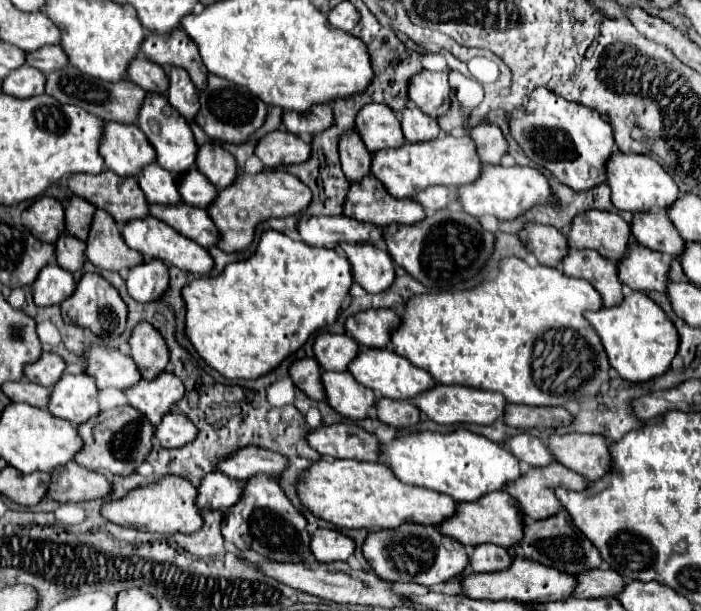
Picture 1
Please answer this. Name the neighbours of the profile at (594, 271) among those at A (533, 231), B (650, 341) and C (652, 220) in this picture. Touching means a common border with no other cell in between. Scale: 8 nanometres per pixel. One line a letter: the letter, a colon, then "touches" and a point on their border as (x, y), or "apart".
A: touches (564, 258)
B: touches (614, 305)
C: apart

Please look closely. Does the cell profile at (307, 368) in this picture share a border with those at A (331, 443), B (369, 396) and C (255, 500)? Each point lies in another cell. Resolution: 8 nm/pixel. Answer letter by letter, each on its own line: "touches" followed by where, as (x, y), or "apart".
A: apart
B: touches (323, 386)
C: apart

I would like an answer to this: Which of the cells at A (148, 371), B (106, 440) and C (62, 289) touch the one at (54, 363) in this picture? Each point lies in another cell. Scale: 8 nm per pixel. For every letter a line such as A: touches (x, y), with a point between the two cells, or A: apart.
A: apart
B: apart
C: apart

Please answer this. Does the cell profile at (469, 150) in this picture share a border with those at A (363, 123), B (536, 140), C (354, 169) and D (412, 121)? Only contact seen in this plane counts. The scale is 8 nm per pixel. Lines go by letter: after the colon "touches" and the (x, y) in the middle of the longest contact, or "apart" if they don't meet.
A: touches (389, 147)
B: apart
C: touches (370, 165)
D: touches (423, 141)

